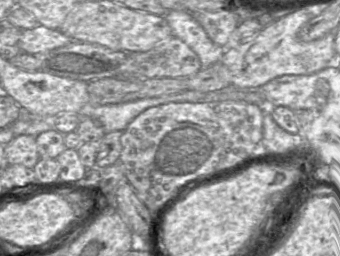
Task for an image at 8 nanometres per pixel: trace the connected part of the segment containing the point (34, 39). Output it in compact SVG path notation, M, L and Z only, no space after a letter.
M39 25L35 28L21 31L19 48L21 52L35 55L63 47L71 41L72 39L60 30Z

